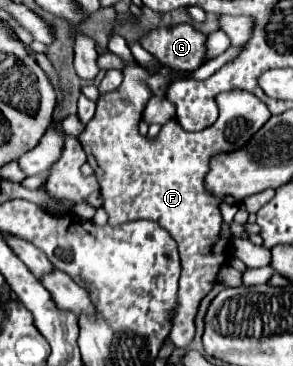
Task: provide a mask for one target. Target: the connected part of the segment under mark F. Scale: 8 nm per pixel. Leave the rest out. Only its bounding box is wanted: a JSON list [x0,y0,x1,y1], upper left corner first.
[80,35,270,349]

